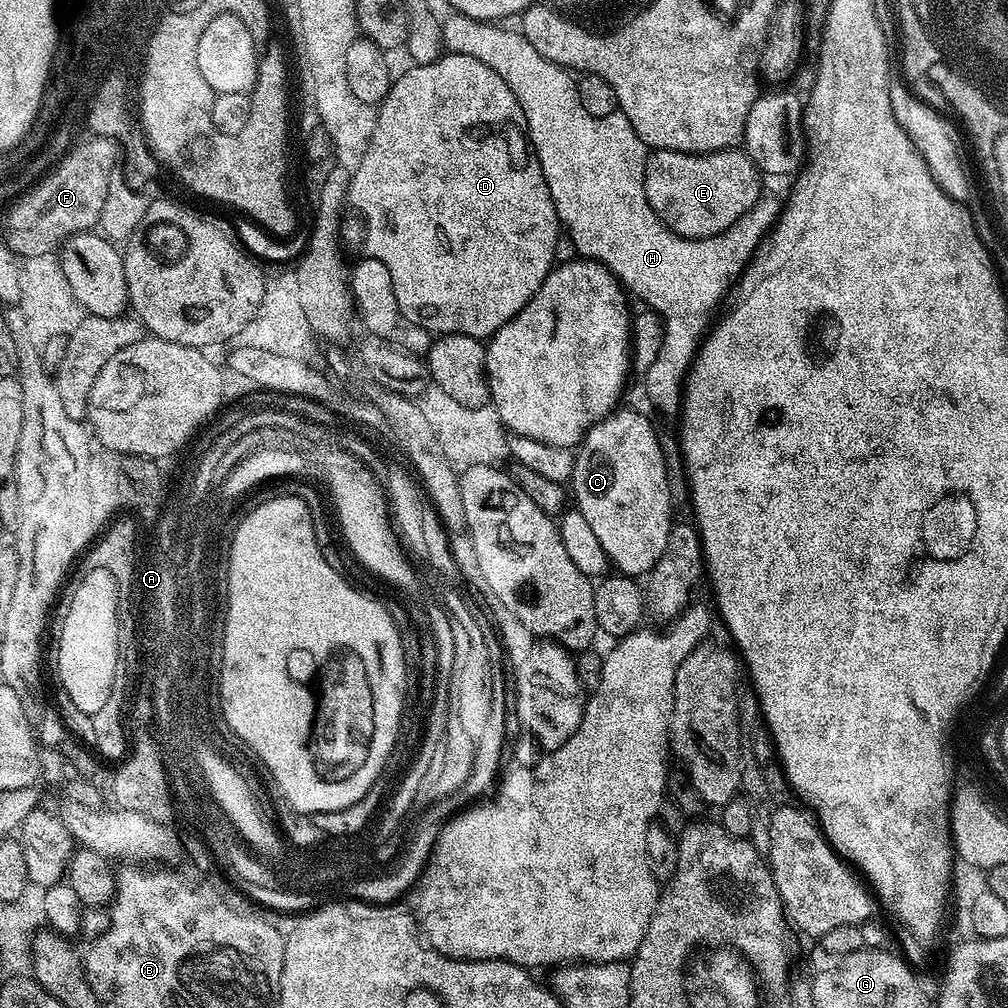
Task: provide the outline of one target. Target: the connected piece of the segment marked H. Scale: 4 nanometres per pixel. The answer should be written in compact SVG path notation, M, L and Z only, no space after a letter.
M455 10L447 14L448 17L440 20L445 49L486 62L486 66L490 66L490 70L494 70L494 74L498 74L498 78L502 78L502 82L514 90L514 98L518 98L518 106L522 106L528 140L542 166L550 198L556 203L556 213L563 231L573 239L577 253L583 259L594 260L609 268L625 290L633 297L644 299L651 311L660 313L664 321L662 350L658 350L658 358L654 358L650 370L642 373L642 380L653 406L668 416L675 412L677 415L682 408L682 393L688 370L710 328L708 315L719 306L720 299L727 292L729 295L762 241L771 232L773 224L779 220L786 203L785 197L765 187L758 202L754 202L754 206L750 206L750 210L746 210L746 214L742 214L742 218L738 218L738 222L734 222L734 226L722 234L701 240L685 240L667 228L658 214L654 214L650 202L646 202L644 164L648 160L649 149L642 138L638 138L634 126L630 126L623 112L618 110L614 114L606 114L606 118L594 118L594 114L586 114L578 102L573 73L538 54L538 50L534 50L534 46L530 46L528 39L518 30L512 29L511 32L508 28L500 28L504 26L475 20Z

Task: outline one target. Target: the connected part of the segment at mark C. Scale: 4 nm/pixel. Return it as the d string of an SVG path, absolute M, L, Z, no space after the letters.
M613 411L611 416L598 421L575 449L570 496L582 518L586 518L590 530L594 530L602 550L606 550L609 565L625 576L644 578L651 572L658 558L662 558L670 538L674 523L672 488L668 485L668 464L664 461L664 448L656 437L655 426L640 412L620 411Z

